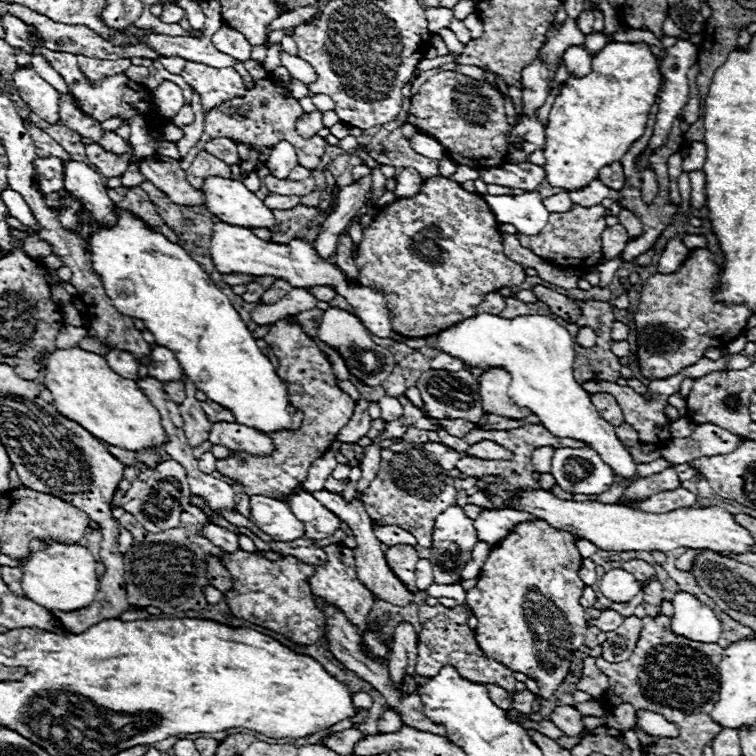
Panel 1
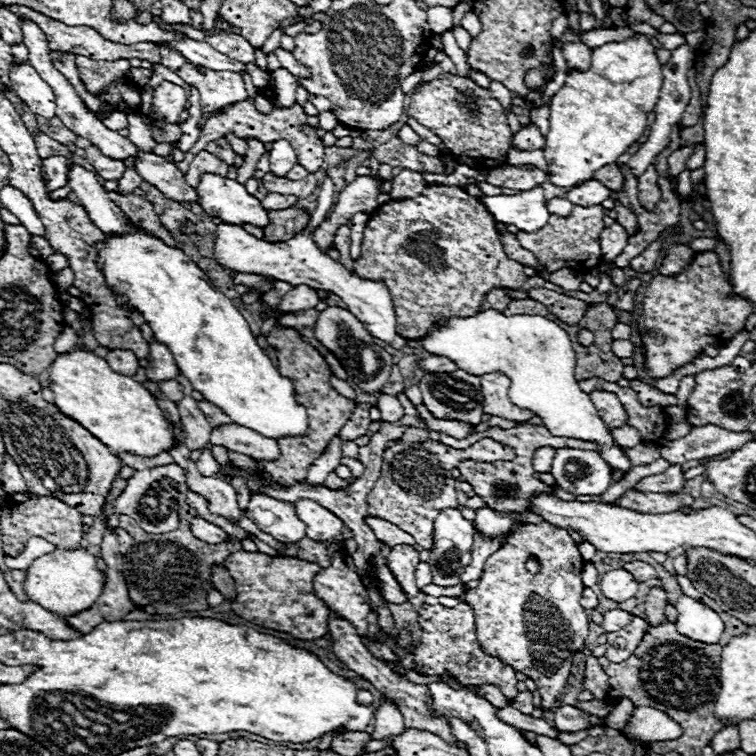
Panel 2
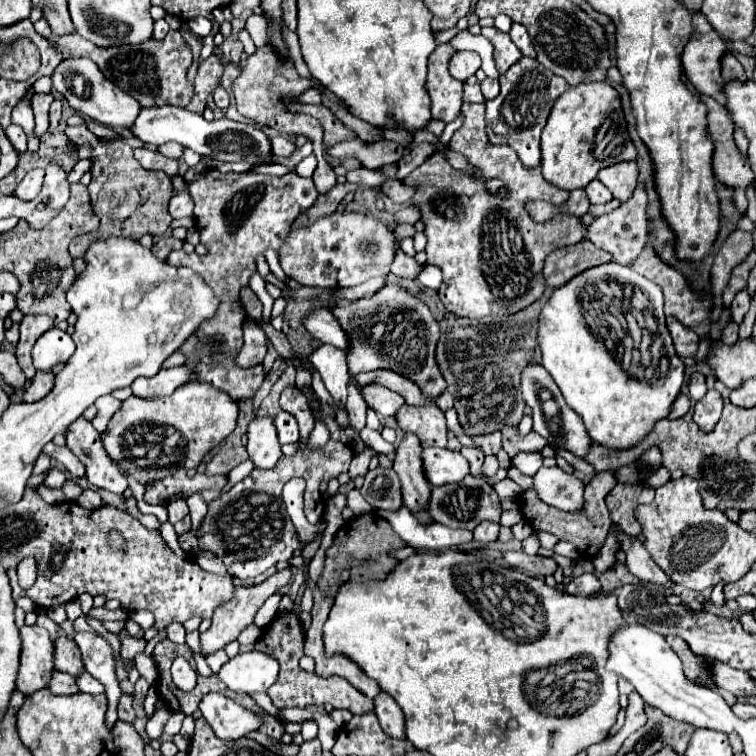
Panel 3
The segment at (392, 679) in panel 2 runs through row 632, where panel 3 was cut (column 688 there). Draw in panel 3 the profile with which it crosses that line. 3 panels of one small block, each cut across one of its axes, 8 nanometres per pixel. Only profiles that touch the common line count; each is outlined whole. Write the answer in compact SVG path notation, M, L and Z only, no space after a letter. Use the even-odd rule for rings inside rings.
M666 318L668 322L668 330L672 334L672 340L674 340L674 348L678 352L680 358L688 358L688 356L694 356L696 350L698 350L698 342L700 338L686 326L682 326L678 320L674 318Z

